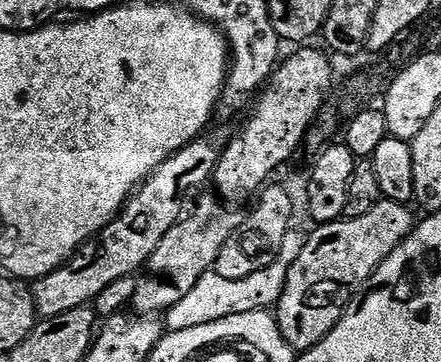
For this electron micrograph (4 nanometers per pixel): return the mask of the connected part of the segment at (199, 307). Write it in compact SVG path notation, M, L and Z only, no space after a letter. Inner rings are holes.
M296 231L288 232L286 239L282 239L276 260L271 261L262 271L258 271L254 275L246 275L246 279L237 281L222 279L222 275L209 271L205 277L198 279L198 283L194 283L194 289L190 291L189 295L184 296L179 303L167 310L164 317L167 330L172 332L202 327L202 323L214 323L214 319L226 319L226 315L242 315L246 311L275 306L282 293L286 275L294 263L294 259L298 259L304 243L305 238L299 237Z

